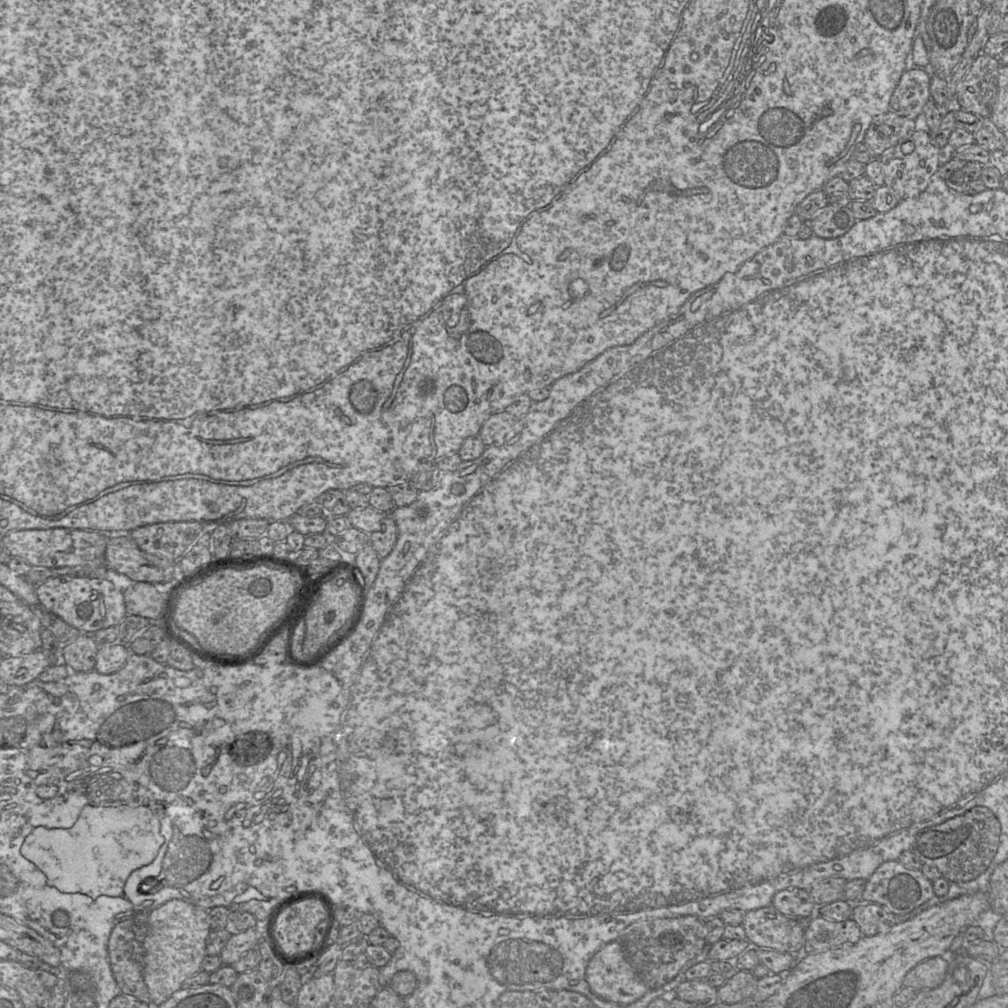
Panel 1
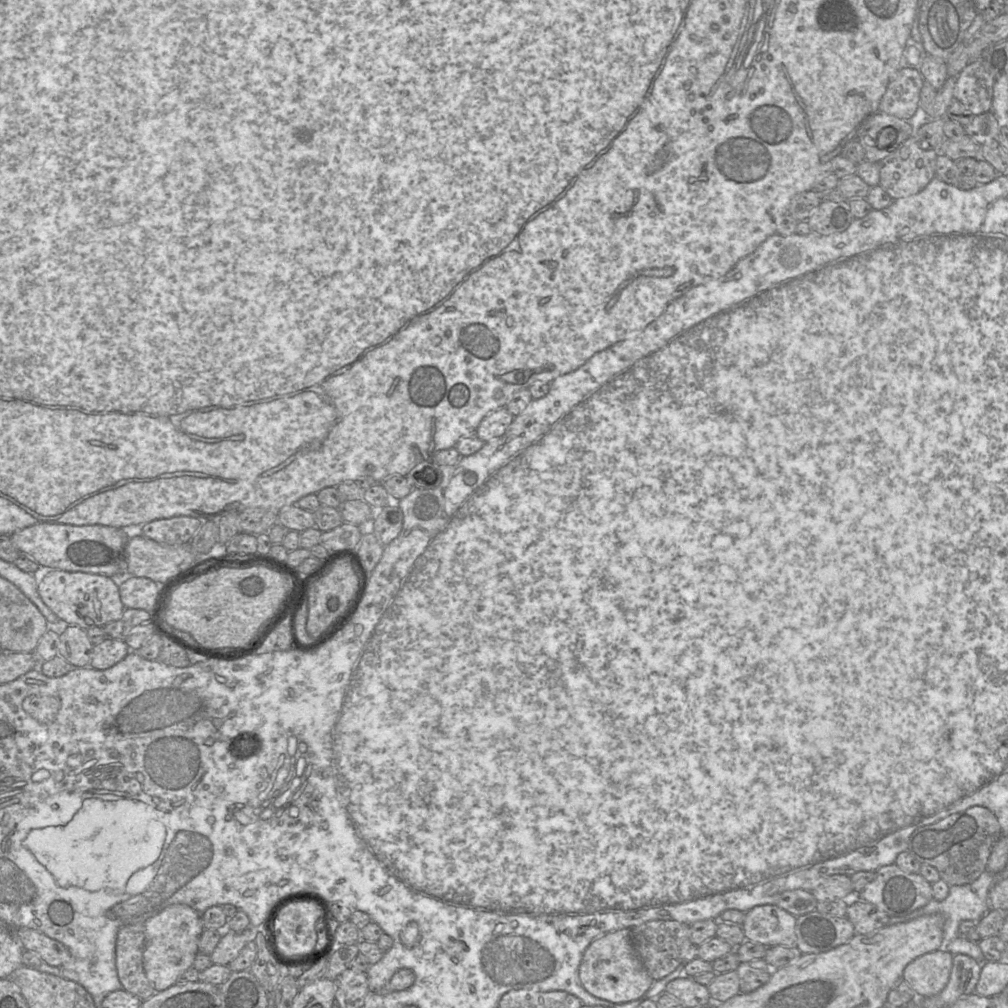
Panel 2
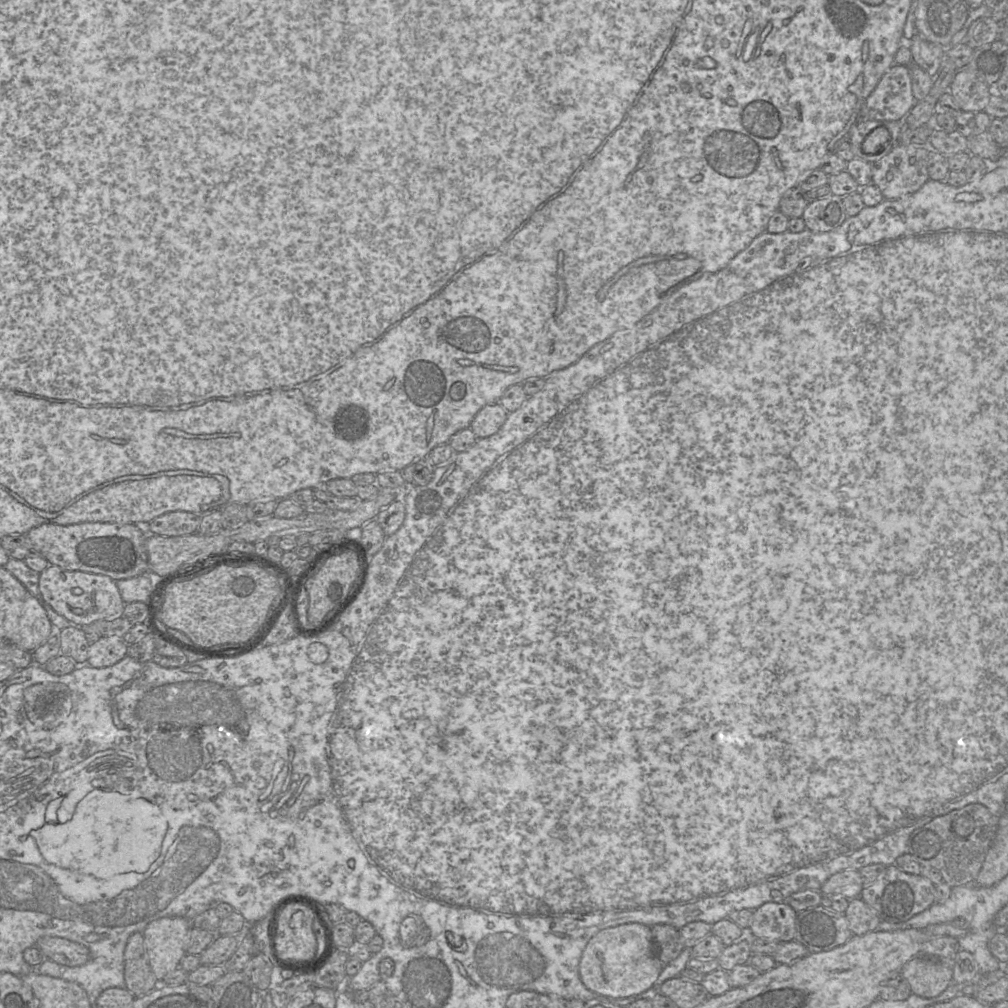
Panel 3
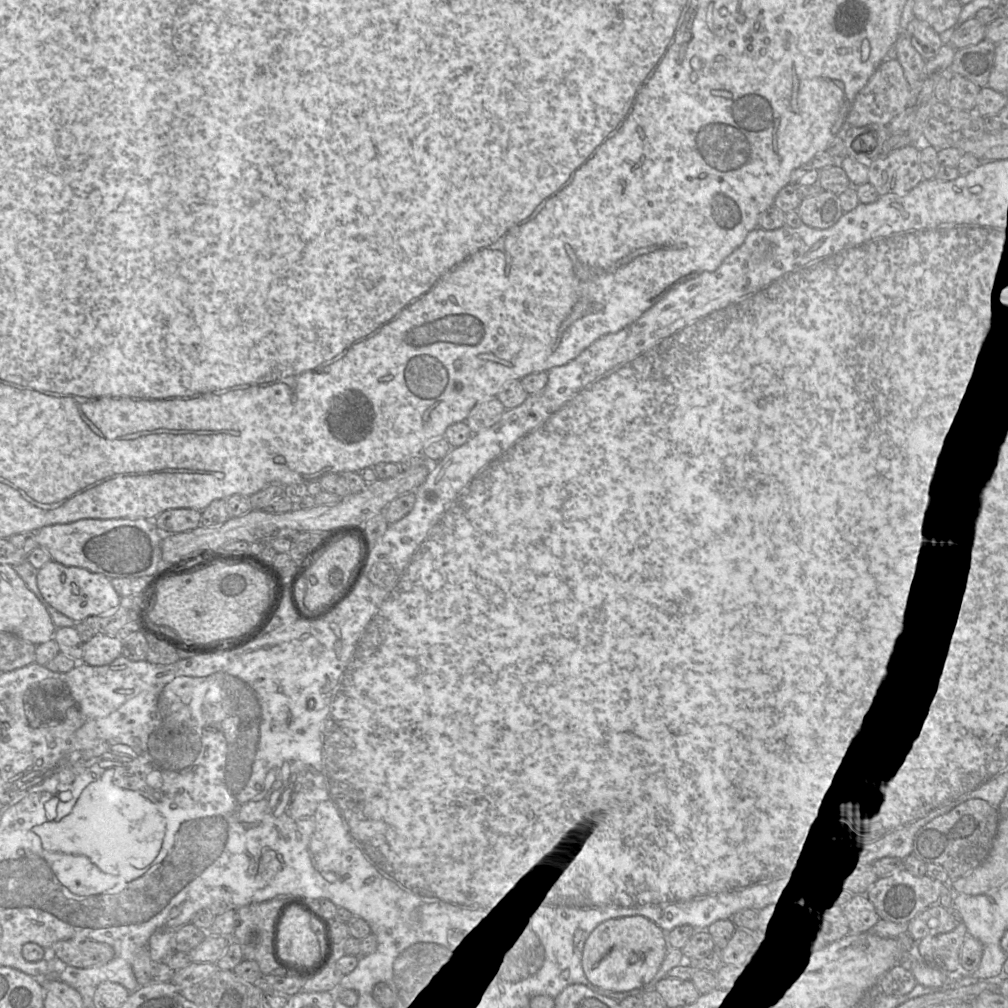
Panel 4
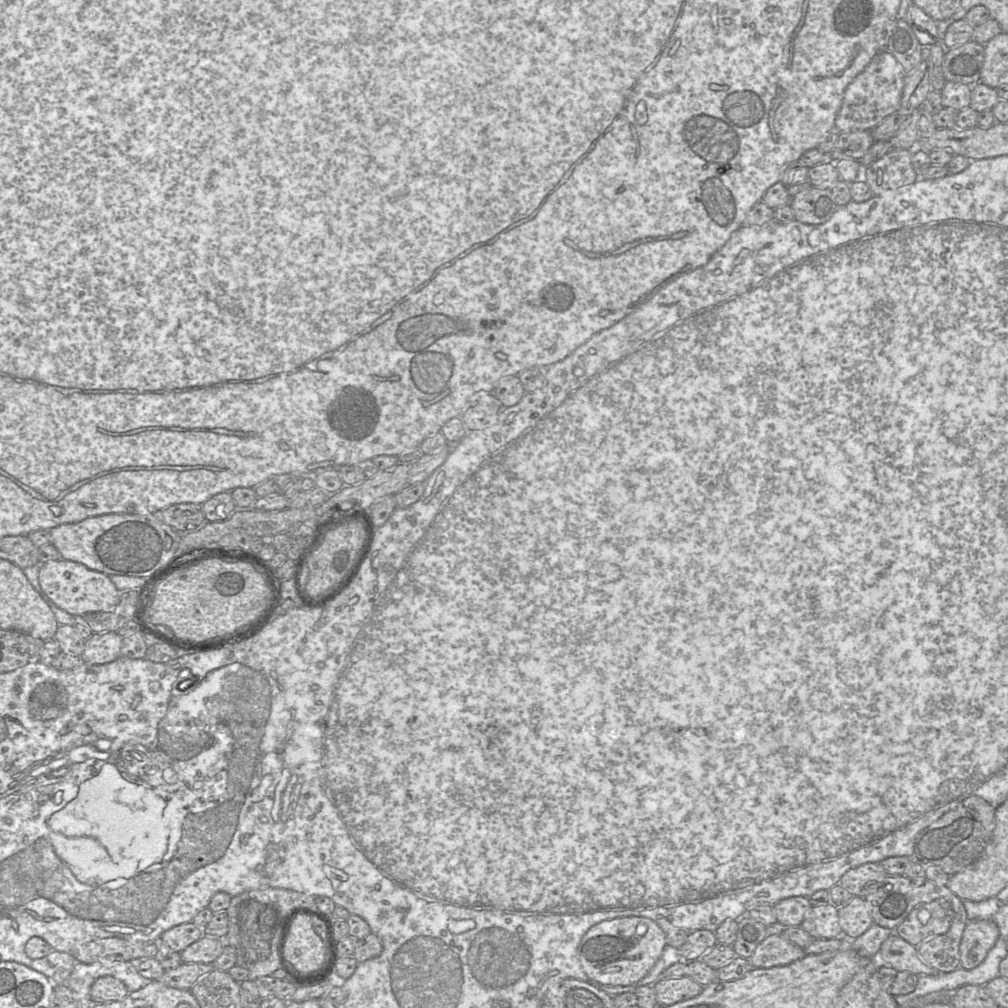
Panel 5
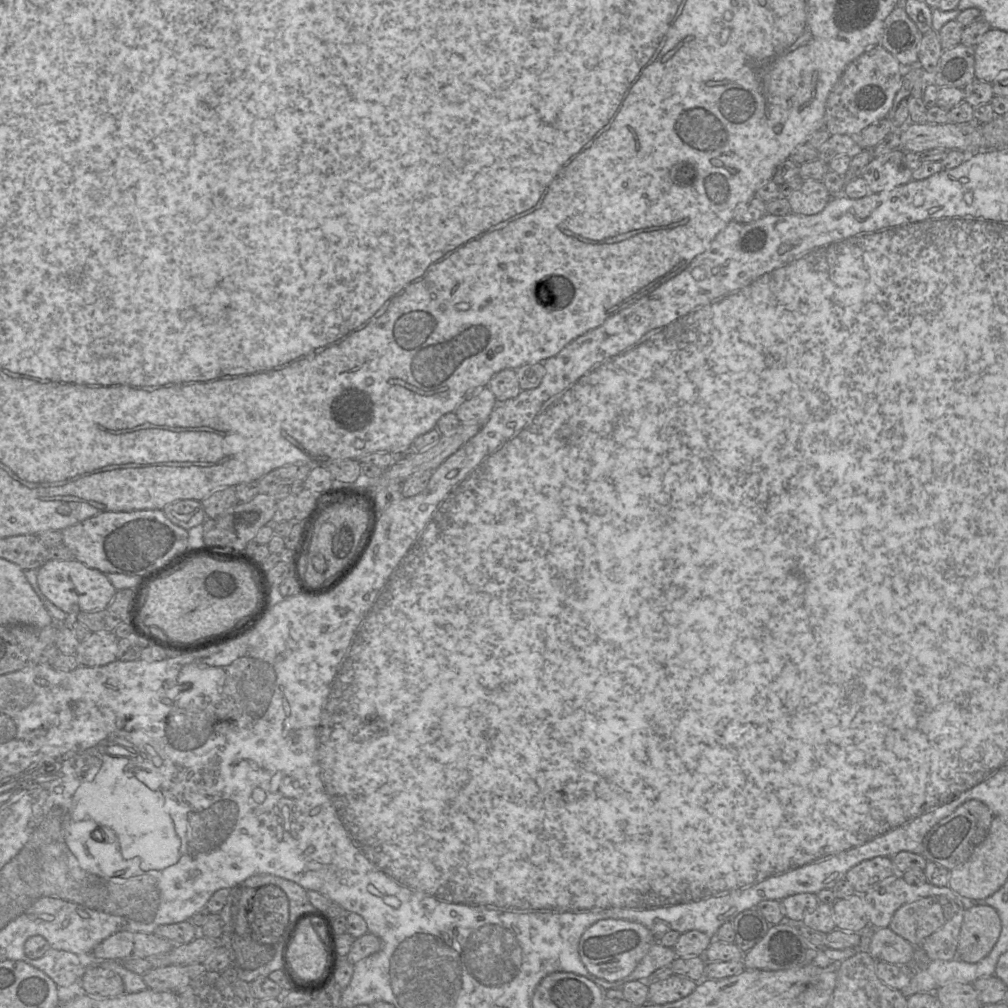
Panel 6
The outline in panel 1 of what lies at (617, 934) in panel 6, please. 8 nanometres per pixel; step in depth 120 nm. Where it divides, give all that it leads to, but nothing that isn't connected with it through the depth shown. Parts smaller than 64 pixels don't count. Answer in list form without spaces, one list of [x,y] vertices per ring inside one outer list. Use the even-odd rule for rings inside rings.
[[[620,941],[603,945],[590,959],[586,981],[600,998],[630,1004],[649,990],[627,960]]]

